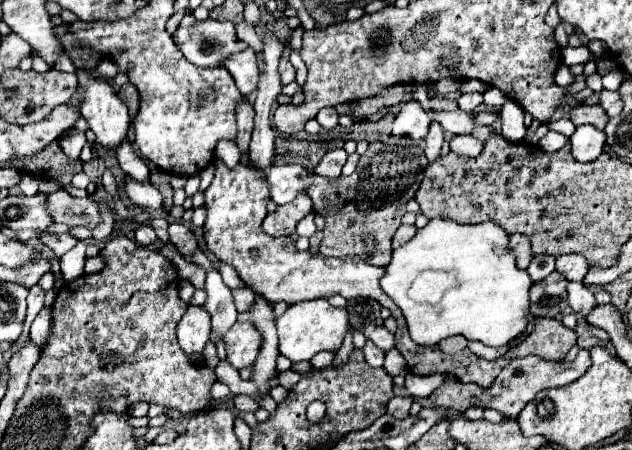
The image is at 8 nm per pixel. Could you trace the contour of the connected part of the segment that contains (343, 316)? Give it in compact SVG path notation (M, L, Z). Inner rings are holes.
M312 299L304 303L290 305L282 317L276 321L280 337L280 353L290 361L310 361L320 351L336 353L348 331L348 311L342 307L332 307L326 299Z

